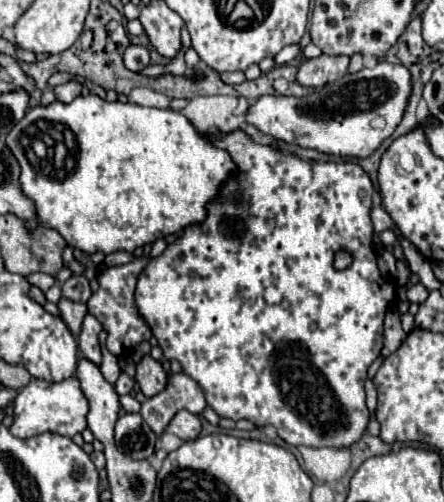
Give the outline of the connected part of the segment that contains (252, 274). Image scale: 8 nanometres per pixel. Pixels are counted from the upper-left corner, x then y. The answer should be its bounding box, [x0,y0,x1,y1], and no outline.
[135,130,395,448]

